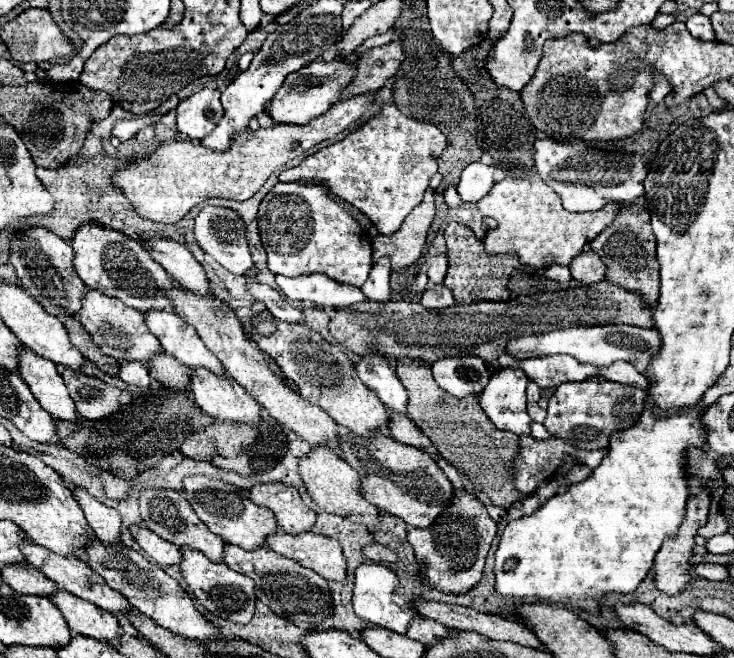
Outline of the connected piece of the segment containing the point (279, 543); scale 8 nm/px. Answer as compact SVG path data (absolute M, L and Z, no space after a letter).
M278 530L272 534L266 542L274 552L296 560L304 568L314 570L326 580L346 580L346 560L342 554L342 548L336 540L314 534L314 532L304 532L298 536L286 534Z

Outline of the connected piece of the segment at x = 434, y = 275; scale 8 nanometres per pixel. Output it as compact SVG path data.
M440 254L434 258L428 258L428 278L432 284L442 284L448 270L448 256Z

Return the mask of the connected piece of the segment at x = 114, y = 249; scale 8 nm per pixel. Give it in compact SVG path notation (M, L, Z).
M82 224L72 238L72 248L76 252L74 268L88 288L100 290L110 298L118 298L126 306L142 314L150 310L174 310L172 300L168 300L166 296L168 288L174 288L172 278L160 264L152 260L152 256L144 250L138 240L132 240L100 224Z

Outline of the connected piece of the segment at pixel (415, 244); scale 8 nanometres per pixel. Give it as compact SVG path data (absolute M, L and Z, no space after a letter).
M428 188L424 200L410 212L410 216L404 220L398 232L394 232L392 236L378 236L372 242L374 262L380 256L390 256L392 270L414 264L422 254L434 214L436 214L434 188Z

